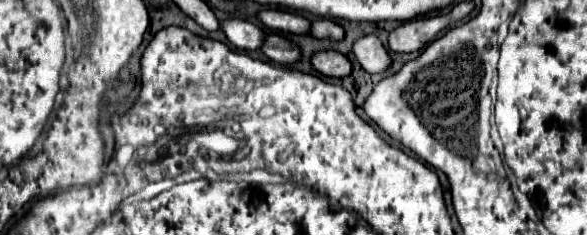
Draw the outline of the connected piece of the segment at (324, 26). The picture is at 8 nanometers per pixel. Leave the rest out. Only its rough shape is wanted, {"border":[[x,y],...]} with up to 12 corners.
{"border":[[315,20],[309,34],[325,40],[341,40],[343,28],[333,20]]}

